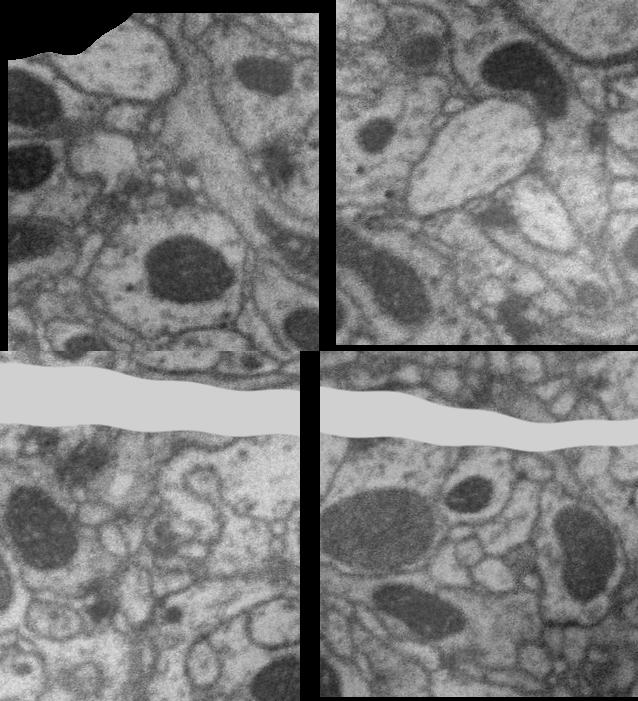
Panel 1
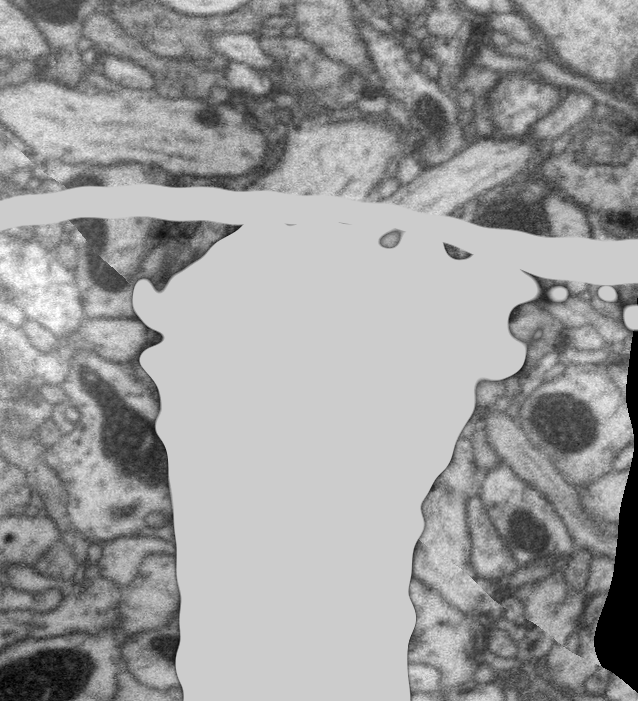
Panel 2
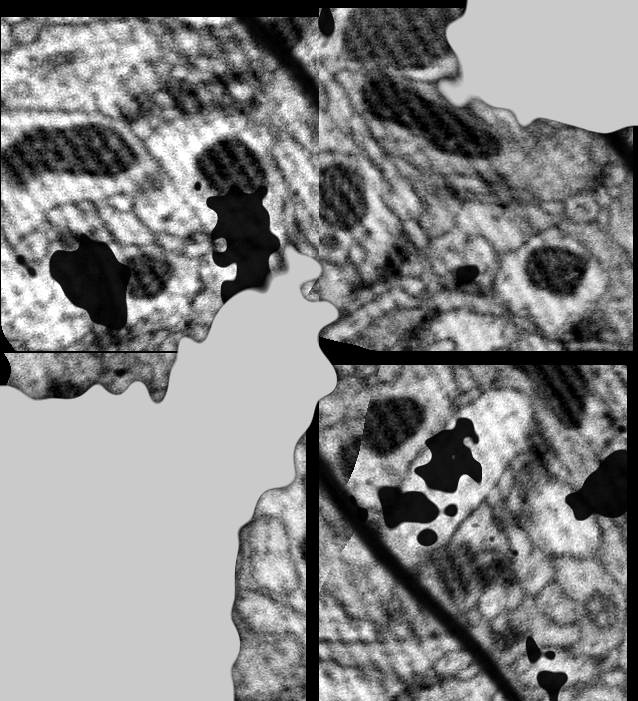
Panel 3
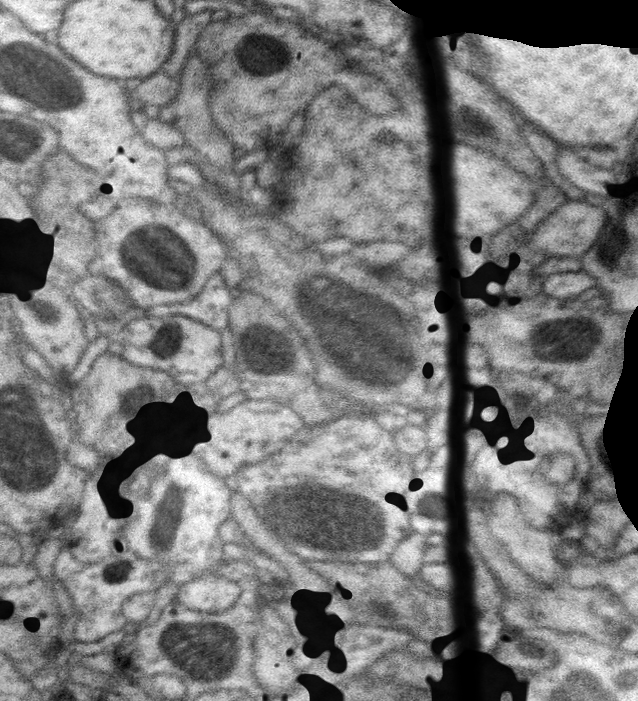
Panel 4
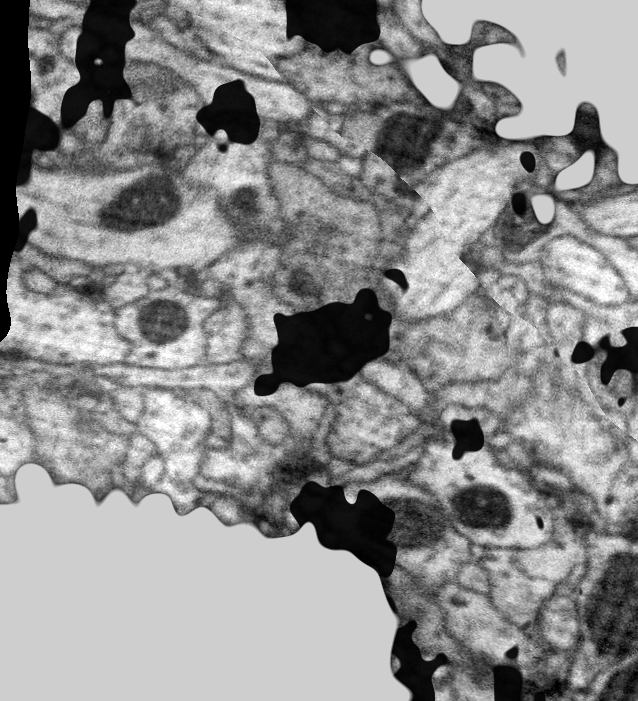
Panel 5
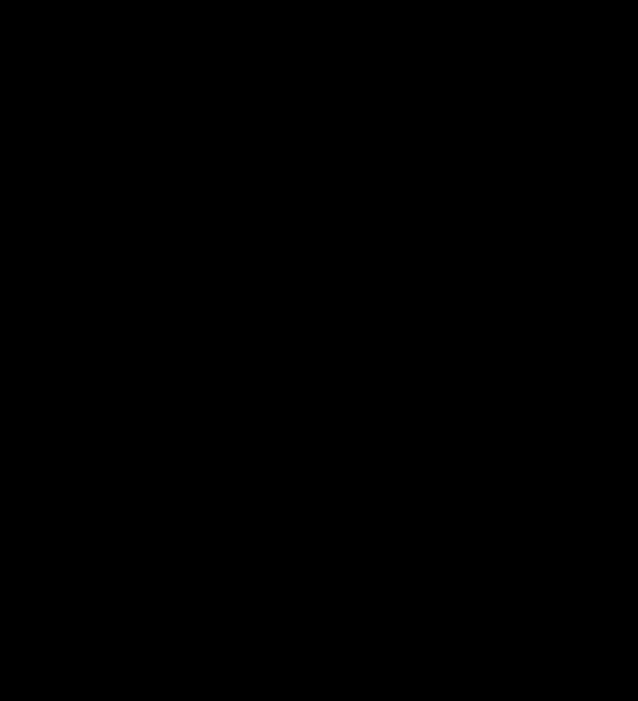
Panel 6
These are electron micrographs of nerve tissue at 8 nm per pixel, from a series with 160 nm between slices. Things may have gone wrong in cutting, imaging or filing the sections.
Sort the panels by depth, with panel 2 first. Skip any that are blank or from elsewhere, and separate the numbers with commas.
2, 5, 3, 1, 4

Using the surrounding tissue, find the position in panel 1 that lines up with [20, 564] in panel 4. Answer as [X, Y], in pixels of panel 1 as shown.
[73, 637]

